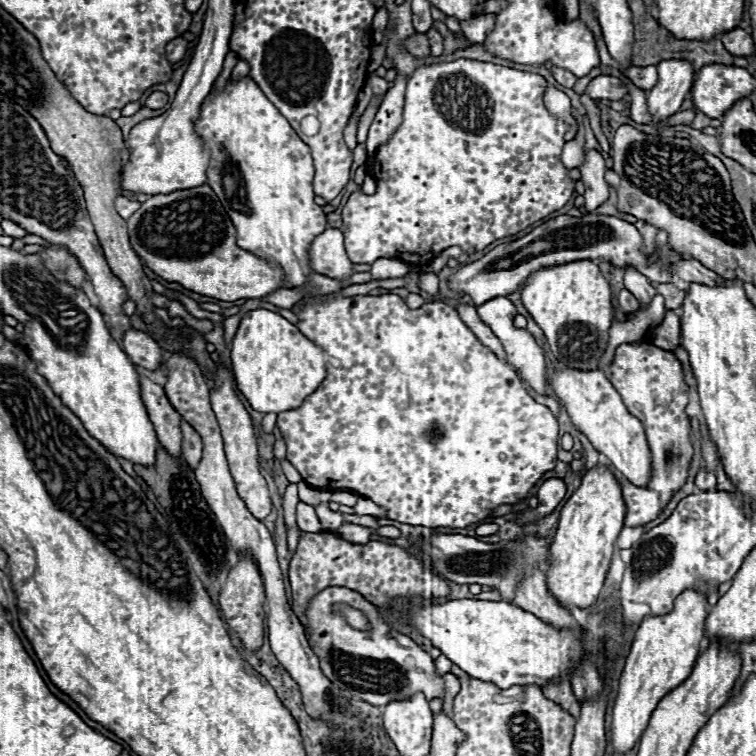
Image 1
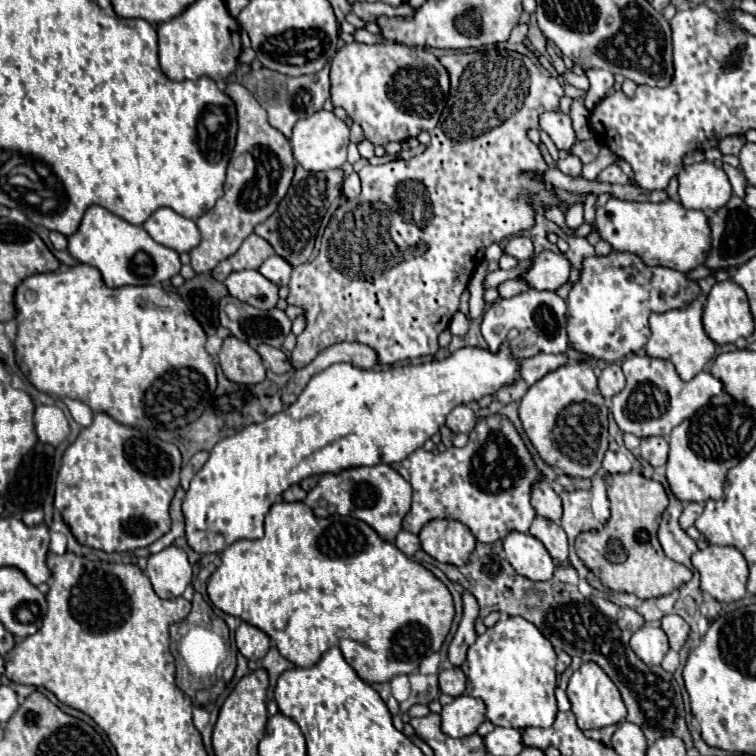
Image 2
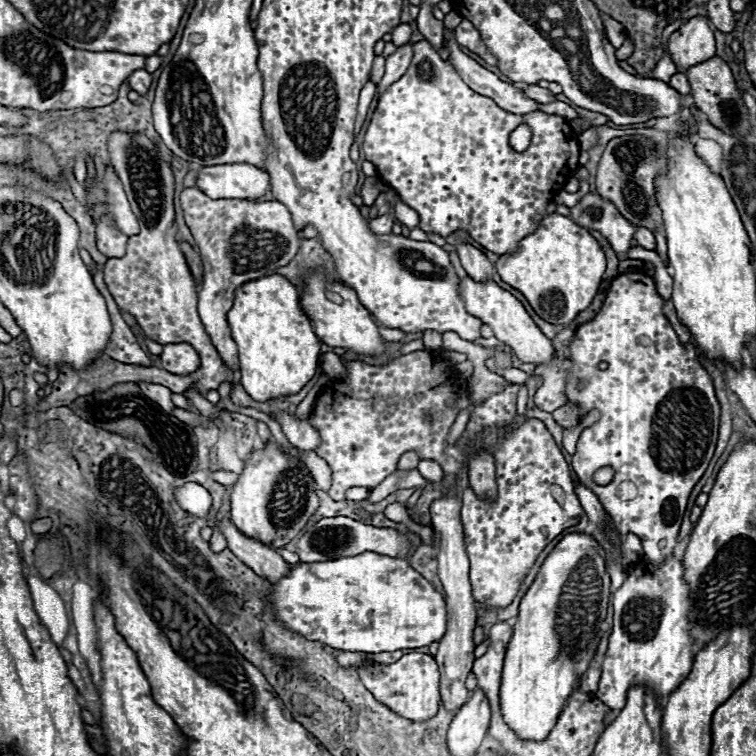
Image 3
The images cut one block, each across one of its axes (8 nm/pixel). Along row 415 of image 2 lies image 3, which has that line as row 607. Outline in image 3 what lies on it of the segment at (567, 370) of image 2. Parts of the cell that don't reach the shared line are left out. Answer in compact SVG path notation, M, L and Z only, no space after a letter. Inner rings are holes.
M586 532L566 534L554 550L542 562L532 586L524 594L520 602L518 624L514 626L512 640L508 644L504 670L502 670L502 686L500 686L500 704L502 716L516 730L520 738L528 740L544 740L564 702L578 688L578 678L586 672L592 662L594 650L600 642L600 624L606 618L606 606L610 596L610 576L606 574L606 560L602 546Z

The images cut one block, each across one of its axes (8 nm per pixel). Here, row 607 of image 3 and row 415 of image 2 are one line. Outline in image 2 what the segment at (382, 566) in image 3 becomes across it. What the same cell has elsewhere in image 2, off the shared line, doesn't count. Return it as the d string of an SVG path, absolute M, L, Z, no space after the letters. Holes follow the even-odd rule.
M506 344L498 354L480 348L462 348L440 362L432 360L390 370L360 370L352 364L334 364L326 368L308 382L294 404L260 424L246 426L212 448L210 458L200 472L196 472L182 500L188 546L198 554L218 554L238 540L262 538L266 512L292 484L300 484L308 476L338 474L358 466L396 464L436 434L452 408L480 400L486 394L496 394L498 388L510 386L516 378L518 360L510 356Z

